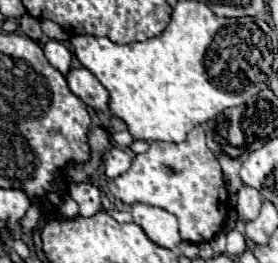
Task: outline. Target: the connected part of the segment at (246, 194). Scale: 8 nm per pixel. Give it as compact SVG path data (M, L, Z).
M242 185L240 191L238 191L238 203L236 203L238 219L242 223L248 223L248 221L256 219L260 207L262 207L262 195L256 189L252 189L248 185Z

